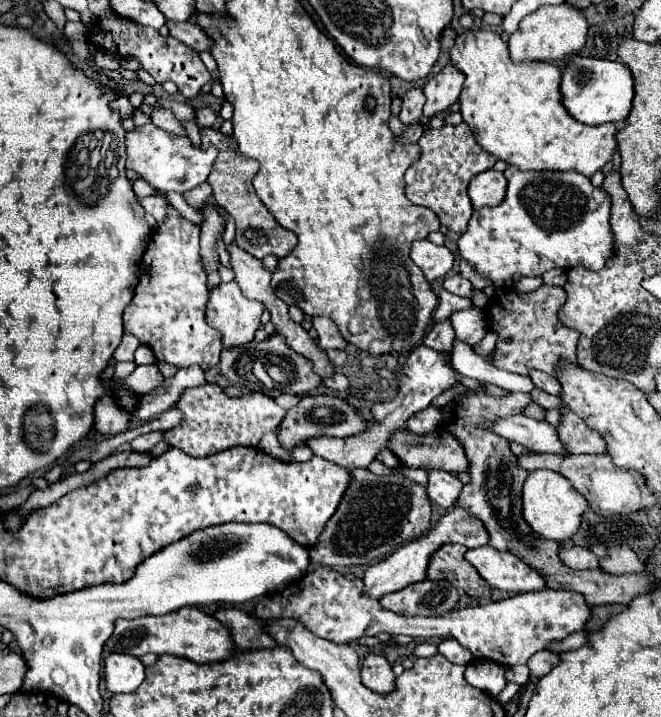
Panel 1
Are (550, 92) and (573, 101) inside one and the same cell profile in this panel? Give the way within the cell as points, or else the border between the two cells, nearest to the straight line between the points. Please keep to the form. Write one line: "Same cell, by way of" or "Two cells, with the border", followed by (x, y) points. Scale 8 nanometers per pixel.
Two cells, with the border (562, 69), (563, 75), (561, 76), (560, 85), (562, 103), (564, 103), (564, 107), (568, 109), (568, 113), (574, 119), (588, 125)

